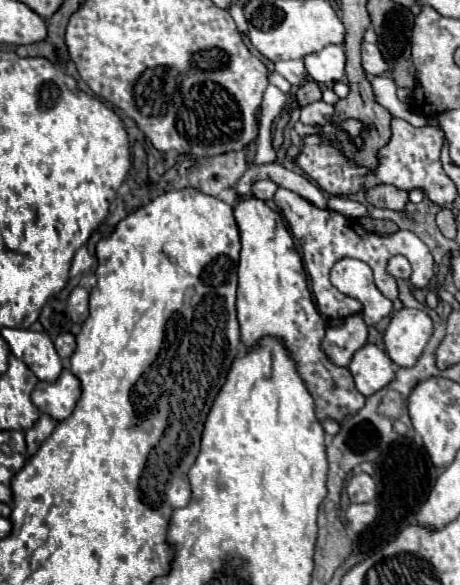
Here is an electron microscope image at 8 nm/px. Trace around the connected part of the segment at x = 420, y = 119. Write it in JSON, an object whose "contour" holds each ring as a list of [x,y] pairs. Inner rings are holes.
{"contour":[[[376,76],[376,78],[370,78],[370,82],[372,82],[372,92],[376,94],[376,102],[380,102],[380,106],[384,106],[394,118],[402,118],[402,120],[410,122],[416,128],[428,124],[428,120],[424,116],[412,112],[404,102],[398,100],[396,84],[394,84],[392,78]]]}

